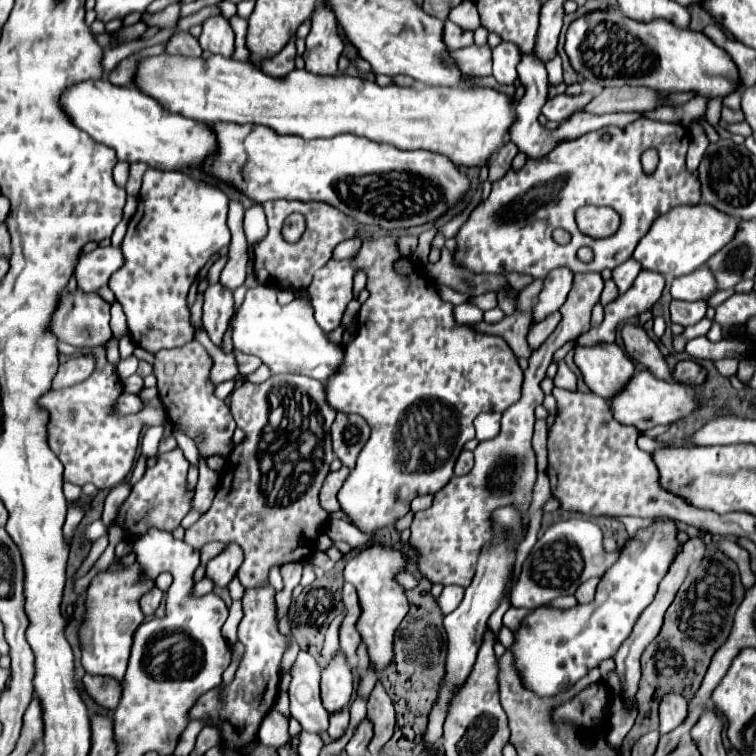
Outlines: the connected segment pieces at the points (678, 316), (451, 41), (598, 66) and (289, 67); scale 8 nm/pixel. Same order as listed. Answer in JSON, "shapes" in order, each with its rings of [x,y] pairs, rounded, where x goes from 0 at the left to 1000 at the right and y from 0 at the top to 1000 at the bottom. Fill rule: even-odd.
{"shapes":[[[[926,396],[926,398],[918,398],[918,401],[889,398],[886,401],[886,422],[892,427],[905,430],[905,433],[918,430],[934,417],[934,409],[937,409],[937,396]]],[[[598,28],[587,30],[587,57],[593,57],[593,65],[619,62],[624,57],[624,46],[627,46],[624,41],[614,41]]],[[[807,9],[802,15],[783,15],[772,22],[757,28],[749,44],[749,70],[754,75],[754,86],[772,104],[796,112],[796,115],[823,115],[823,112],[849,112],[862,115],[878,123],[899,123],[899,120],[921,120],[923,126],[944,131],[947,126],[966,126],[976,112],[976,89],[963,75],[963,70],[947,62],[931,44],[921,44],[913,38],[899,38],[881,25],[865,25],[862,30],[847,30],[831,25],[820,12]]],[[[386,52],[365,75],[347,81],[344,91],[357,102],[378,102],[384,94],[389,94],[389,75],[392,75],[392,62]]]]}

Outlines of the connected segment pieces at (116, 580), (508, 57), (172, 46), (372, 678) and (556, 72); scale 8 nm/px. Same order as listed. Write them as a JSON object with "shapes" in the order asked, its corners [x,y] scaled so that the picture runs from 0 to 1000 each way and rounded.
{"shapes":[[[[151,742],[140,755],[132,755],[119,769],[114,784],[114,806],[103,829],[108,882],[114,885],[114,890],[148,896],[153,901],[164,898],[175,856],[175,840],[180,829],[190,821],[190,813],[185,808],[185,790],[204,776],[206,771],[190,766],[190,753],[183,745],[159,747],[159,742]]],[[[664,54],[656,65],[651,65],[653,75],[653,104],[661,112],[677,112],[685,102],[683,86],[688,81],[688,65],[680,57]]],[[[235,44],[222,54],[220,70],[241,70],[241,73],[259,73],[266,75],[269,66],[262,60],[262,52],[254,49],[251,44]]],[[[491,882],[485,885],[483,893],[484,894],[478,897],[476,905],[474,906],[474,914],[476,914],[479,919],[487,919],[500,901],[500,894]]],[[[735,73],[735,78],[725,81],[722,83],[722,91],[725,91],[725,110],[741,110],[743,107],[743,78],[741,73]]]]}

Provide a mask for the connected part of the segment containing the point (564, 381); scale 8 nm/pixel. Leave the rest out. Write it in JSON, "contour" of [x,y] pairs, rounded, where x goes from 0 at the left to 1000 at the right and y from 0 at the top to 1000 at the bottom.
{"contour":[[[738,478],[738,493],[733,499],[733,509],[751,517],[762,517],[762,496],[751,488],[746,478]]]}

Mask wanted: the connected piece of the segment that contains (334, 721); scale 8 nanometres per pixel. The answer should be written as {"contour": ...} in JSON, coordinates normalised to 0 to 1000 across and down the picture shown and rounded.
{"contour":[[[455,935],[452,940],[447,943],[439,943],[437,946],[437,962],[434,962],[434,972],[439,978],[450,978],[458,964],[460,964],[460,956],[463,956],[463,943],[460,943],[460,935]]]}

